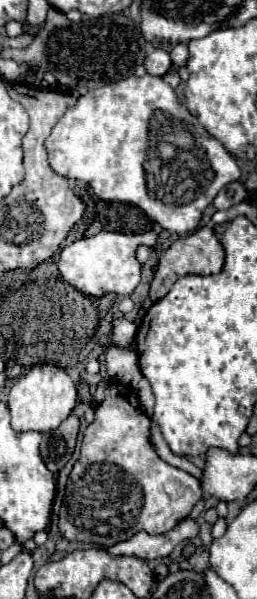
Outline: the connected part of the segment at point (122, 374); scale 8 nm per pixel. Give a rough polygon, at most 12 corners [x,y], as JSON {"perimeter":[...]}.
{"perimeter":[[105,344],[109,378],[119,378],[135,388],[137,374],[137,356],[125,348]]}

